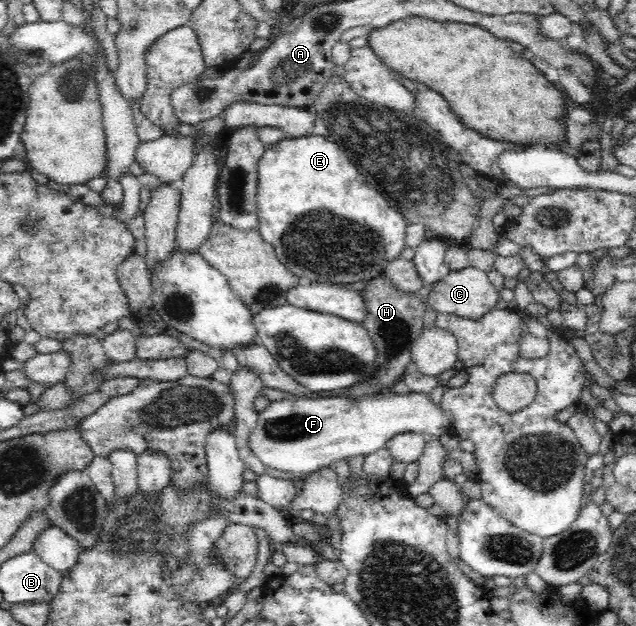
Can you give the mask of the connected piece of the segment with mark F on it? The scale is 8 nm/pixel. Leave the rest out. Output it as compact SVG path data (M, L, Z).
M392 391L390 394L365 397L354 401L340 396L272 401L270 406L258 413L257 426L249 440L249 448L266 467L284 471L286 475L306 475L328 466L334 466L334 463L341 459L373 454L386 446L386 442L392 436L402 432L416 432L426 438L440 438L442 434L452 433L450 417L443 412L438 394L414 392L396 394Z

